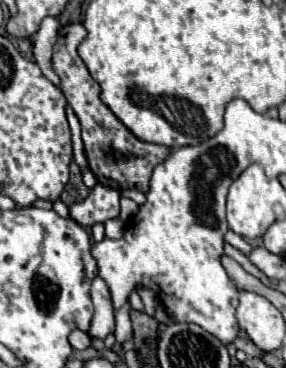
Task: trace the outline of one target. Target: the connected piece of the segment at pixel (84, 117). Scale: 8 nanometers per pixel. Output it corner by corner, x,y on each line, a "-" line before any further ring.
71,23
59,29
59,37
53,47
53,71
61,77
61,91
81,121
87,163
101,185
113,187
113,189
129,187
129,189
139,189
147,193
153,169
161,161
165,161
171,149
163,145
139,141
101,101
99,83
89,75
85,63
77,55
77,47
85,39
85,35
87,35
87,29
81,23

